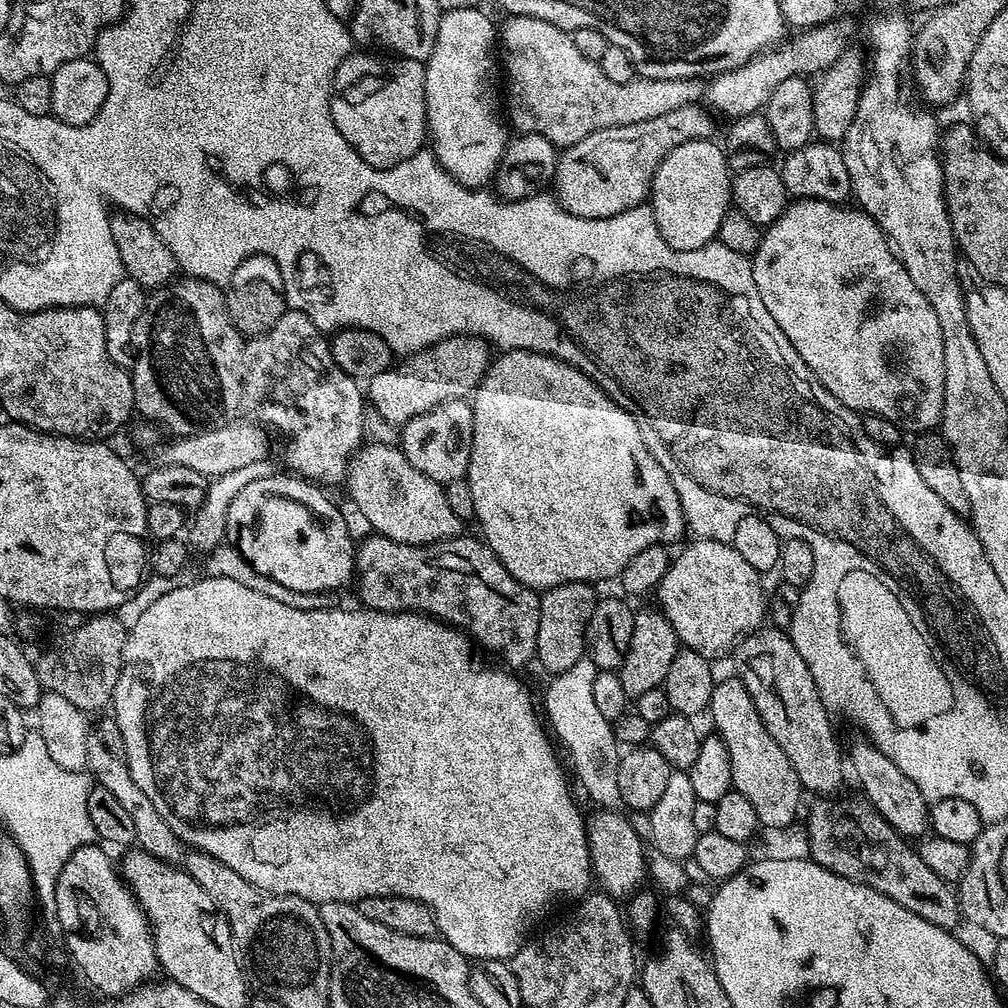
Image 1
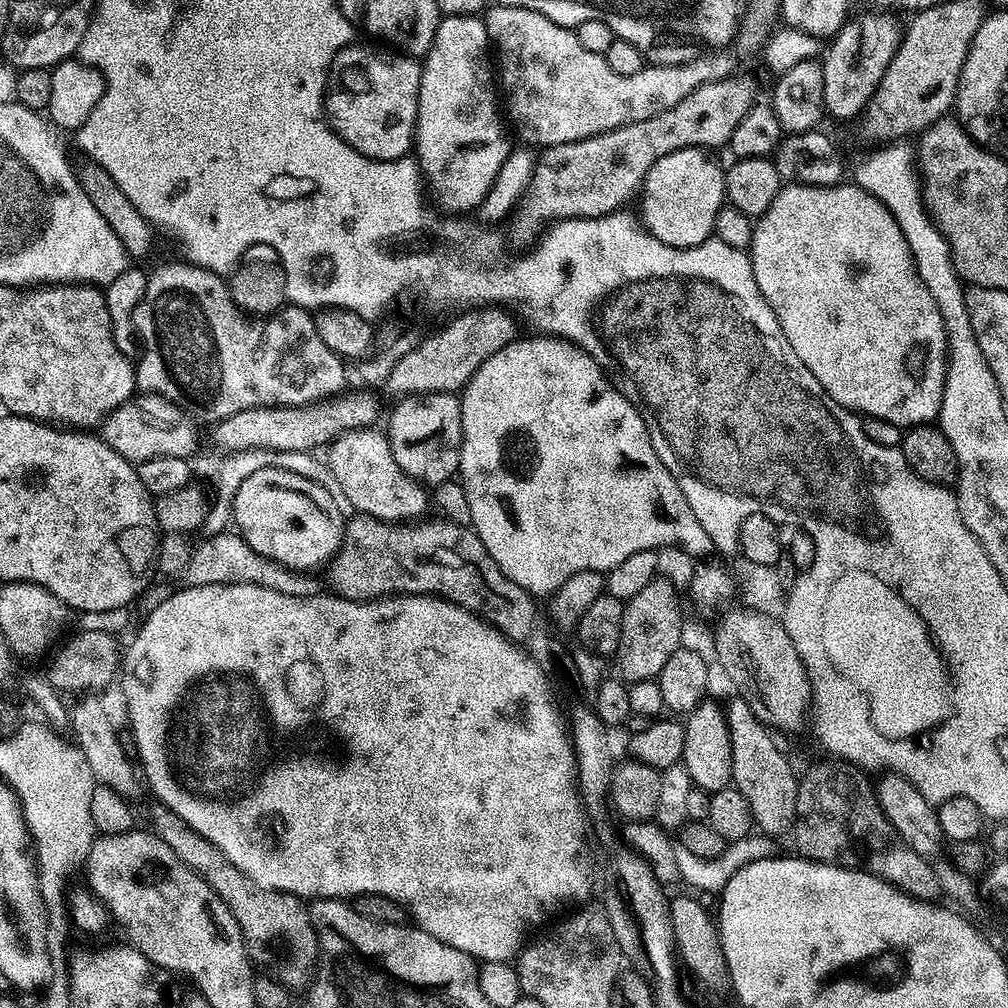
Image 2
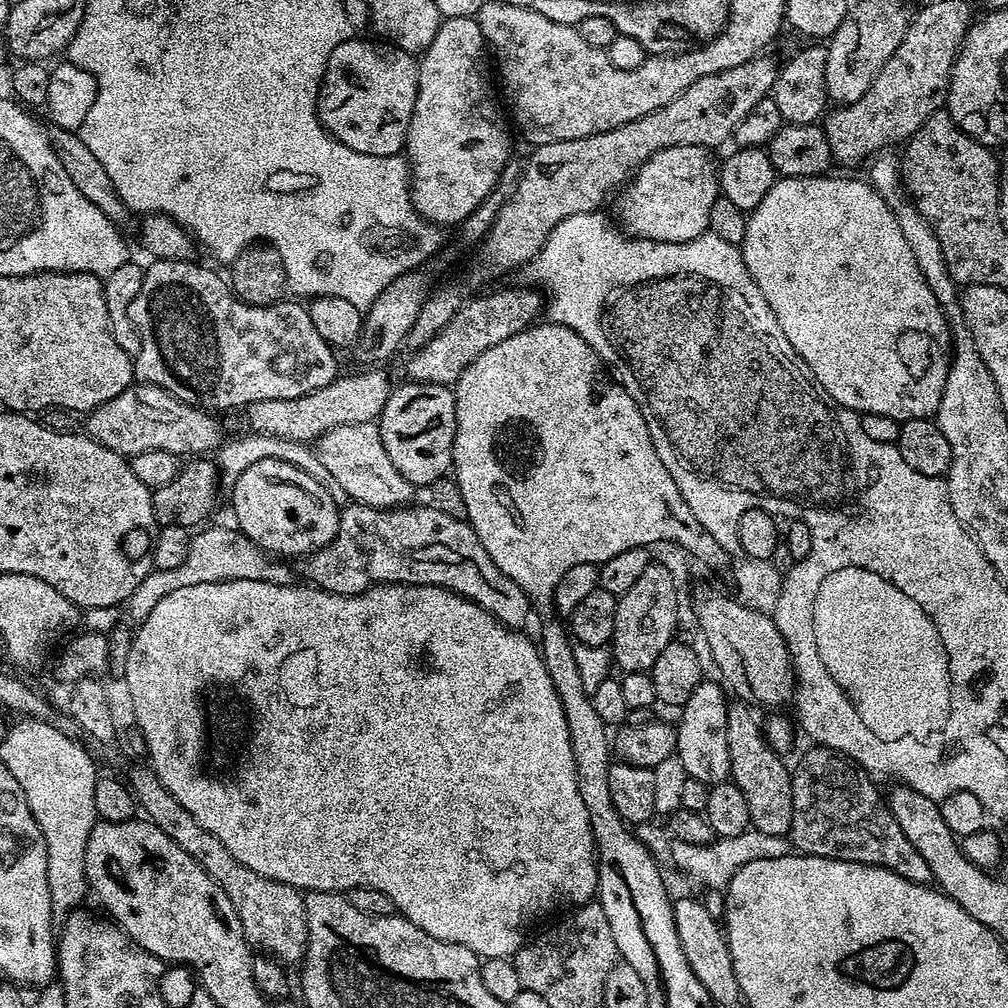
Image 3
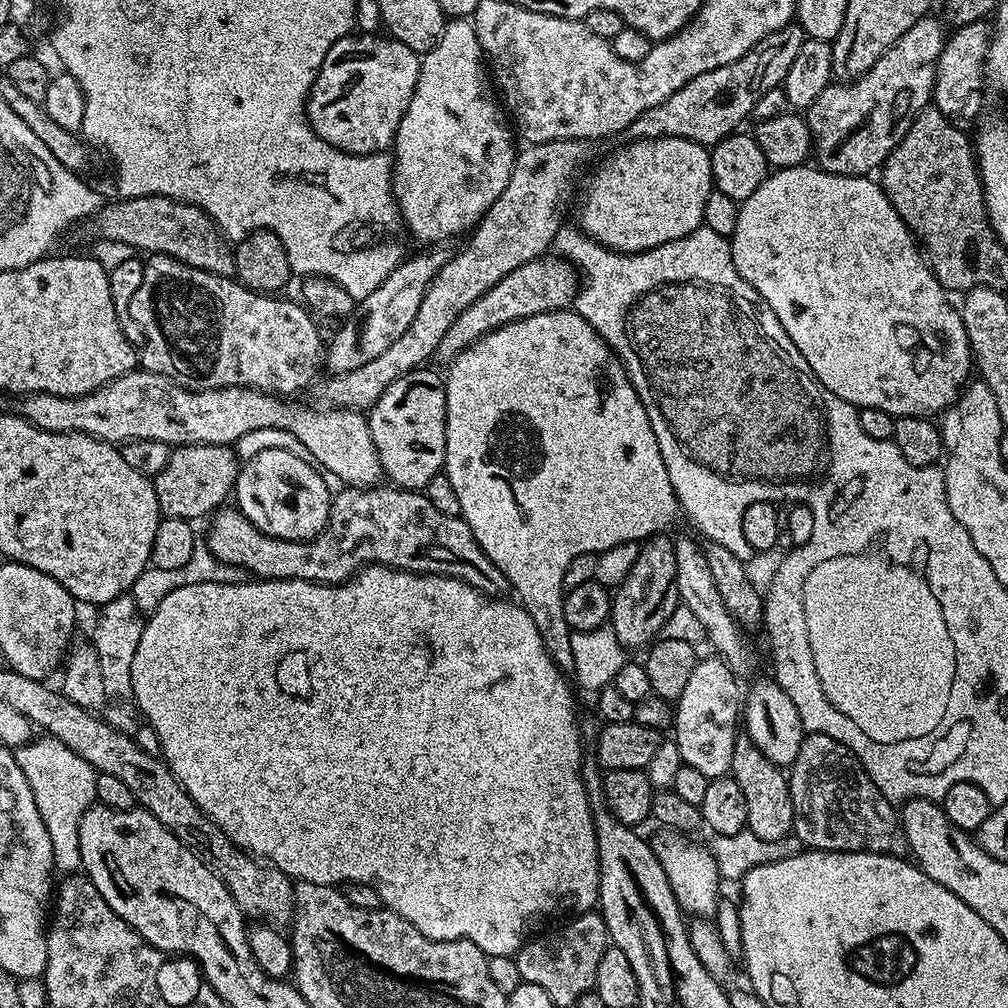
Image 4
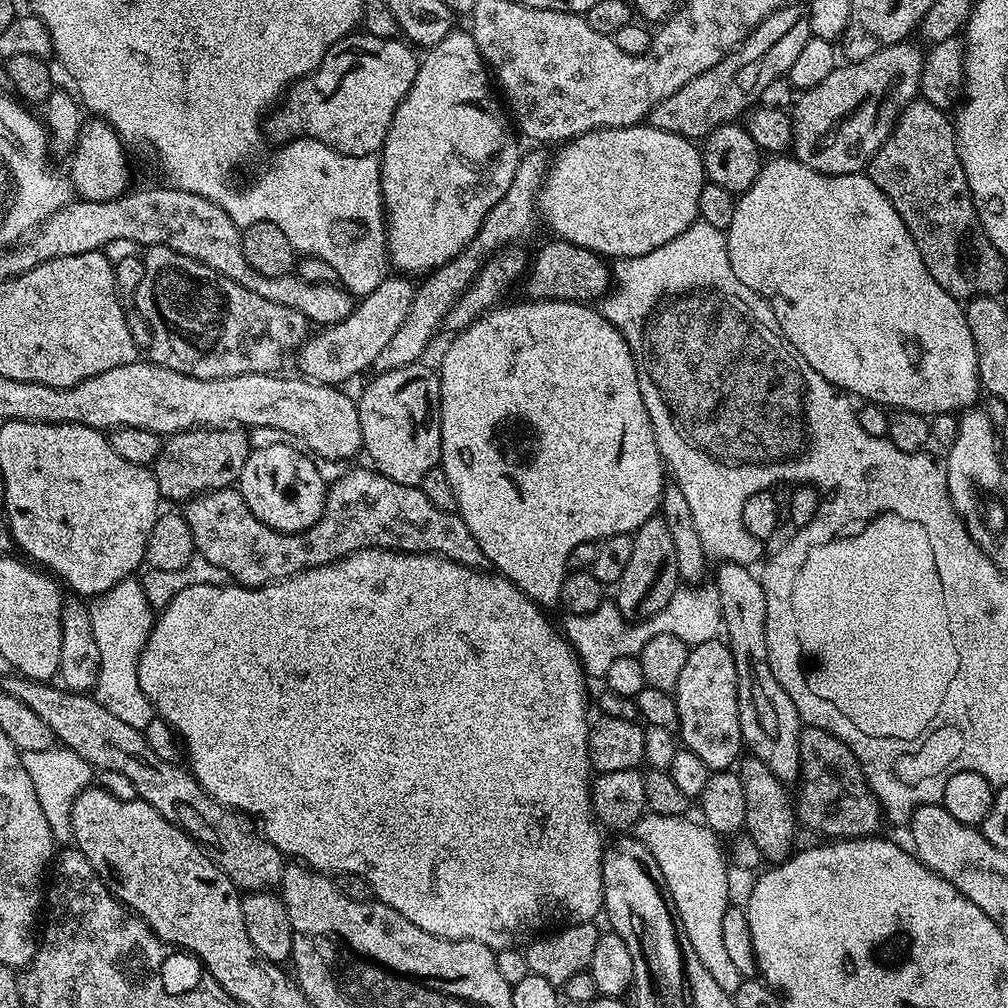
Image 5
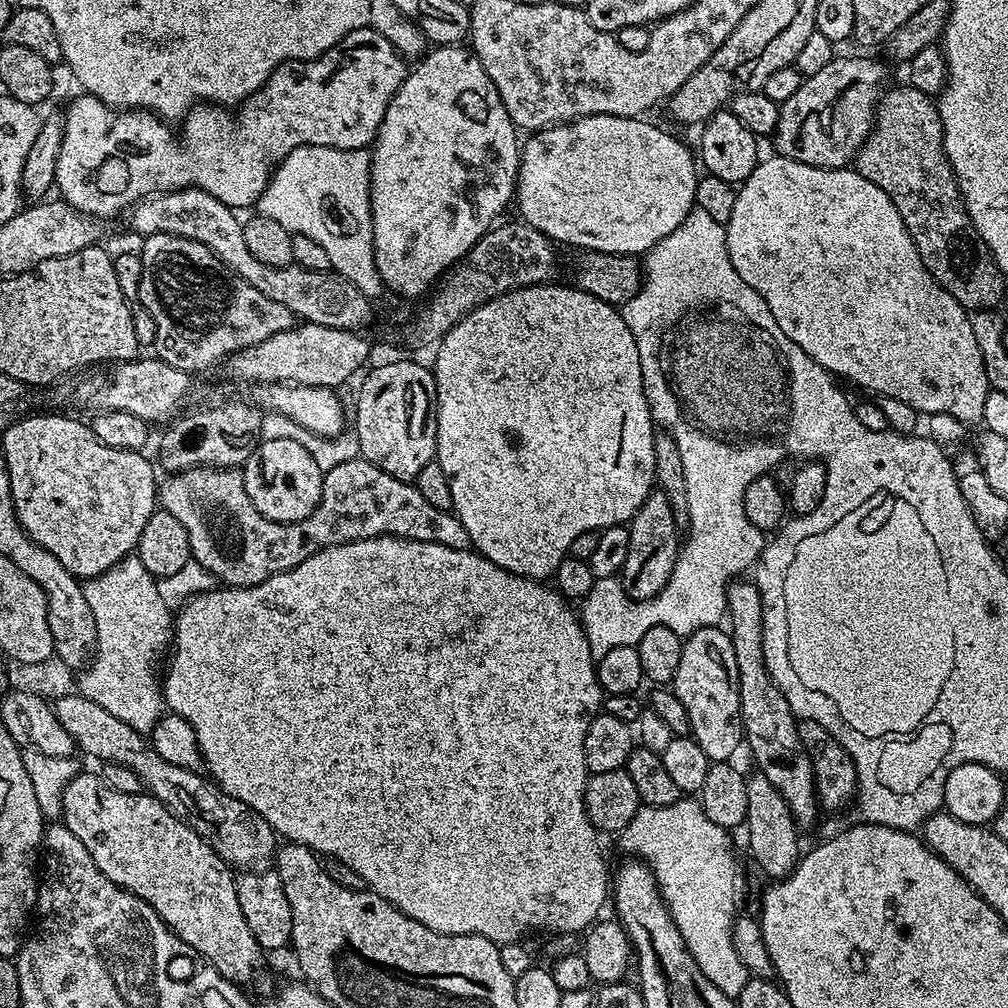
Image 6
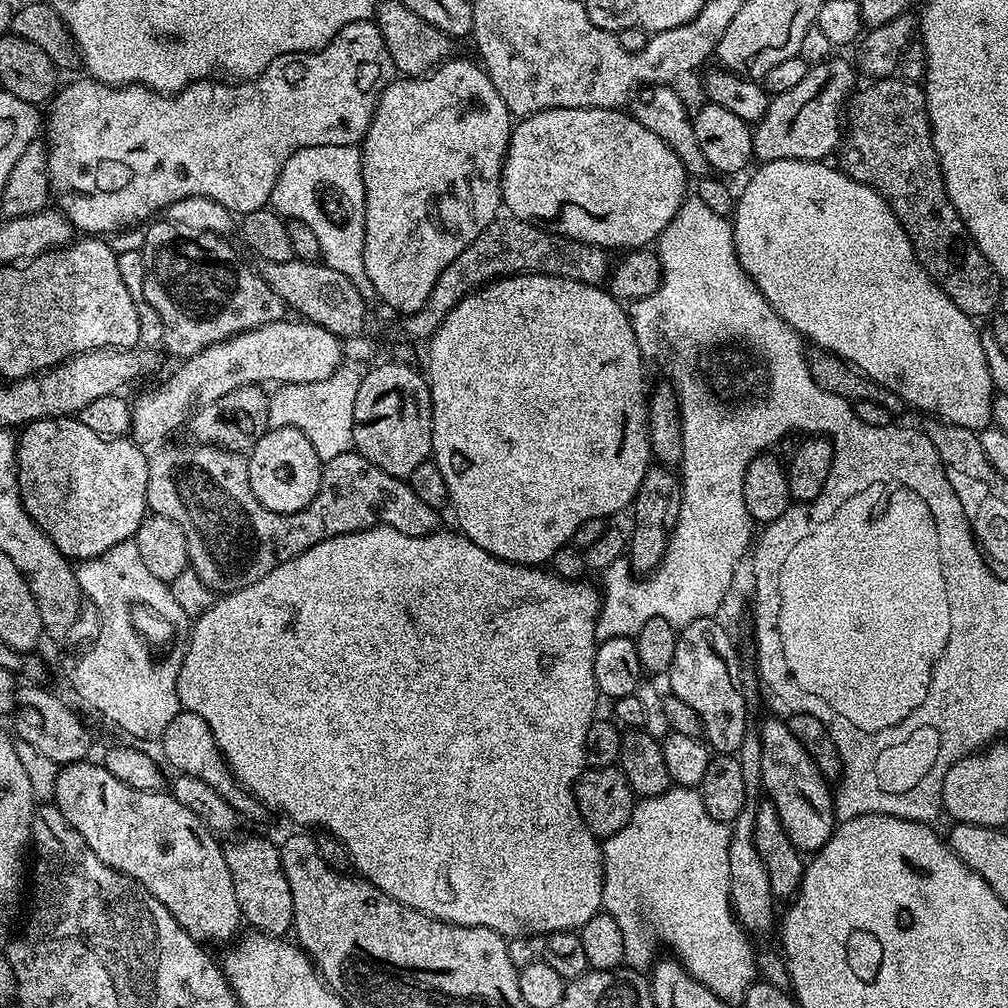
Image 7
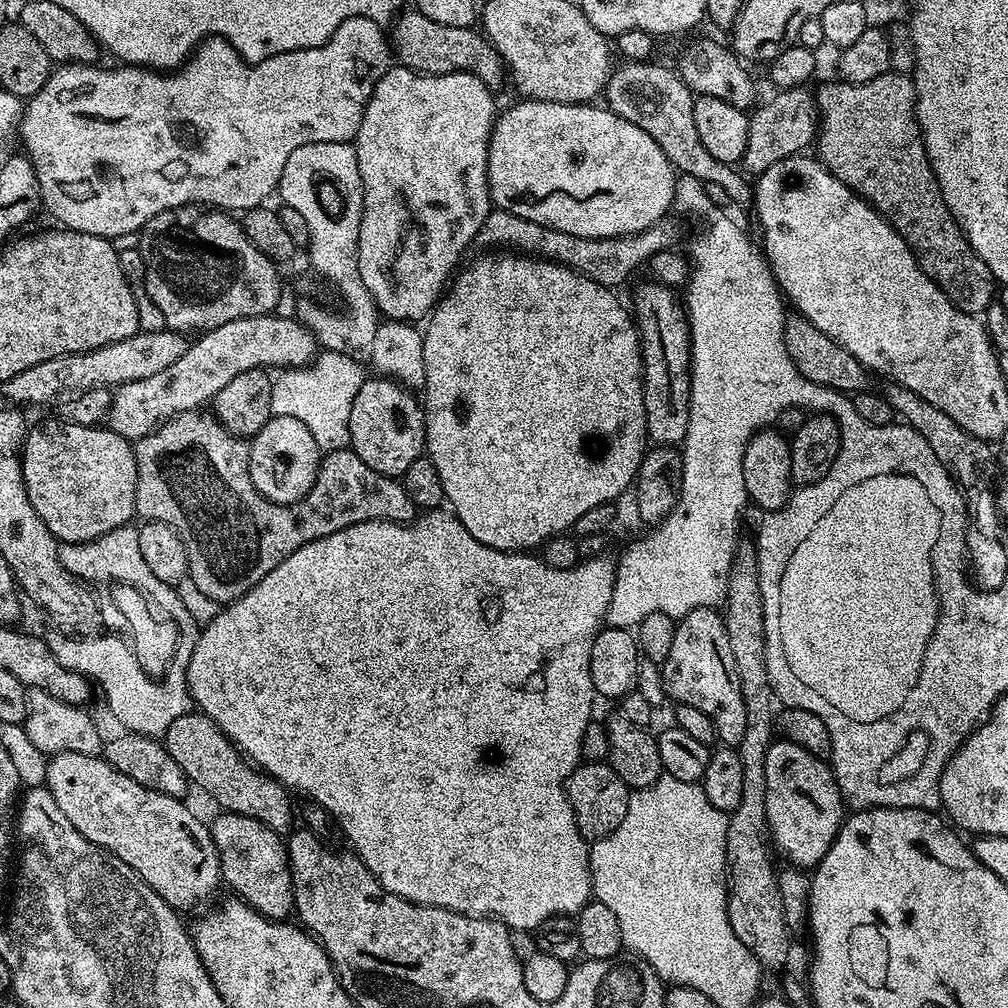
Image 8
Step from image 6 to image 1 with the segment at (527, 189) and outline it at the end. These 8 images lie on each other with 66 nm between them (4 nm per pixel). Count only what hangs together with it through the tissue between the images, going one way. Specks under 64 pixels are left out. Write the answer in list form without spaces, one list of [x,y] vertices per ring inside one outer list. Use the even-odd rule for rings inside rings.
[[[711,139],[686,142],[670,154],[658,166],[652,179],[650,207],[662,238],[674,250],[698,250],[702,246],[713,243],[717,239],[719,224],[730,209],[732,199],[732,176],[728,159],[724,157],[724,149],[719,143],[712,144]]]

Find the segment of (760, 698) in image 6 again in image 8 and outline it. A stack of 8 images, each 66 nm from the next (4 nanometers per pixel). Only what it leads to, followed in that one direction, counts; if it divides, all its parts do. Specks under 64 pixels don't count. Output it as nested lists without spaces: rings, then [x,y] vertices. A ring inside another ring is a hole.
[[[789,740],[773,742],[766,754],[766,818],[771,847],[777,848],[791,867],[815,869],[846,819],[844,798],[831,767]]]

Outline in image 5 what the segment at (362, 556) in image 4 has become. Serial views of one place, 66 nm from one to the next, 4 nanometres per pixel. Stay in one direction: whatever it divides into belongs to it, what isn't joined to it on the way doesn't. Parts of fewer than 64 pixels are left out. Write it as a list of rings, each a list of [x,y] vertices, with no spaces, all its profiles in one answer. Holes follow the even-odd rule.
[[[371,466],[352,468],[349,472],[347,469],[337,480],[331,481],[324,494],[324,509],[320,520],[304,532],[279,532],[254,518],[250,506],[246,506],[244,495],[236,486],[220,488],[217,492],[202,492],[199,496],[192,497],[183,505],[182,514],[190,526],[197,553],[228,572],[237,585],[245,588],[275,584],[277,580],[297,576],[308,568],[335,564],[342,557],[367,548],[390,548],[394,552],[430,552],[467,568],[483,569],[486,564],[478,542],[474,542],[474,534],[470,534],[466,522],[459,514],[438,510],[438,506],[433,506],[430,498],[422,494],[419,486],[394,482]]]

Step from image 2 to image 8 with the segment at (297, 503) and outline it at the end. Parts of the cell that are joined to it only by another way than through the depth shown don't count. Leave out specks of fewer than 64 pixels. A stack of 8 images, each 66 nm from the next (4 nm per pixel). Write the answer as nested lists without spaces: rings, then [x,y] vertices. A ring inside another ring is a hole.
[[[273,415],[251,437],[248,446],[250,478],[257,490],[275,504],[297,504],[314,486],[321,459],[322,449],[314,442],[314,434],[298,418]]]

